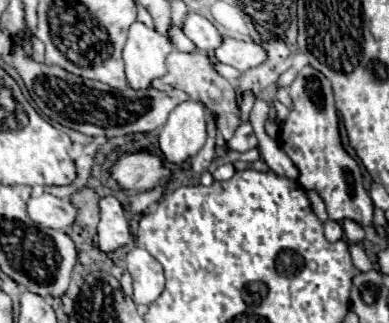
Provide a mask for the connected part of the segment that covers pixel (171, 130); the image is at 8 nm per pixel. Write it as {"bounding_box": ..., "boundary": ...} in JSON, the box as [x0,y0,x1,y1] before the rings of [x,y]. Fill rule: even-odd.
{"bounding_box":[158,101,208,163],"boundary":[[[184,101],[170,113],[158,137],[162,157],[168,163],[184,163],[204,147],[206,115],[208,111],[198,101]]]}

